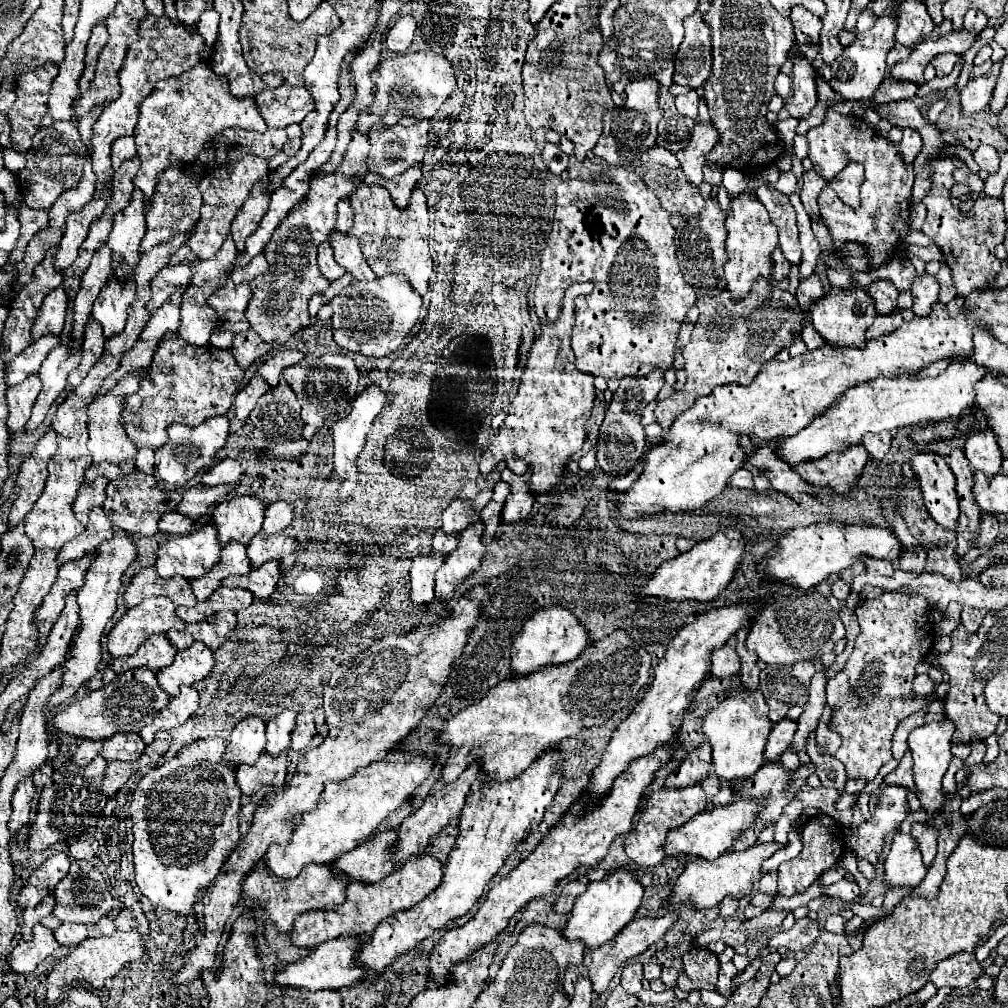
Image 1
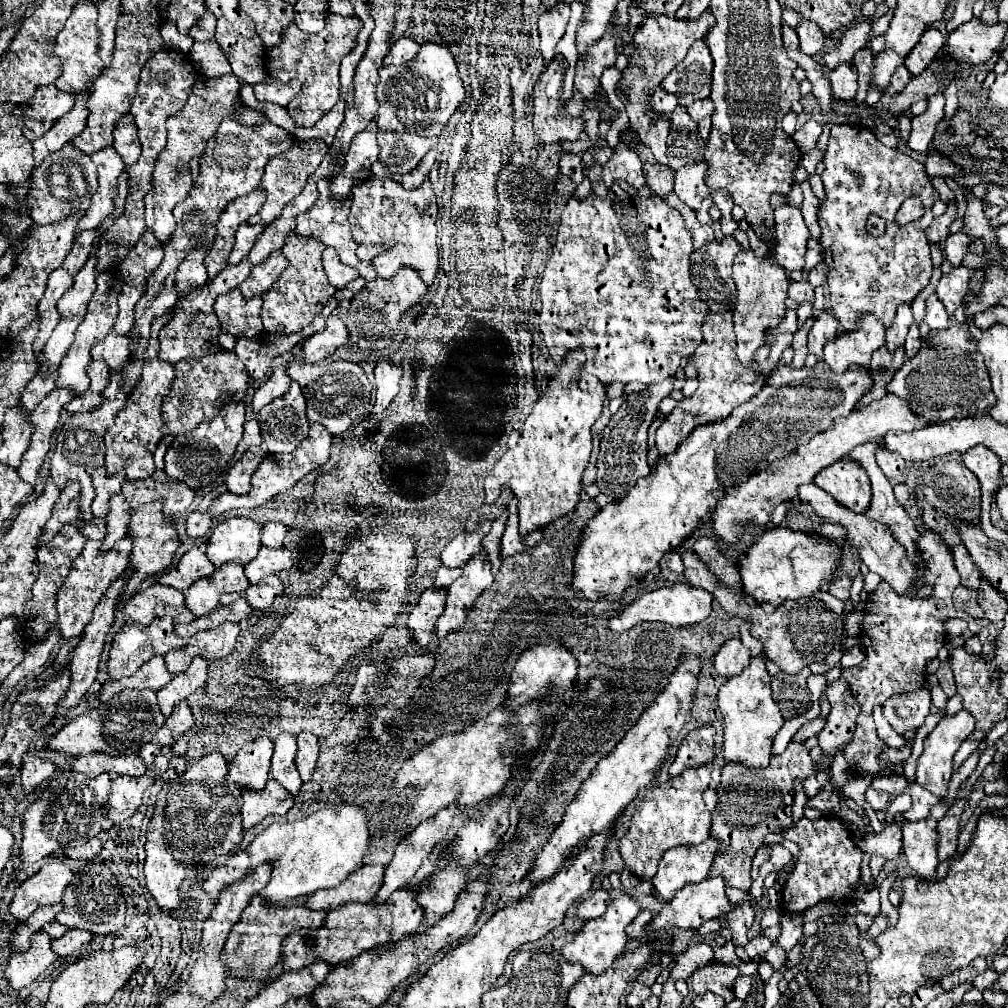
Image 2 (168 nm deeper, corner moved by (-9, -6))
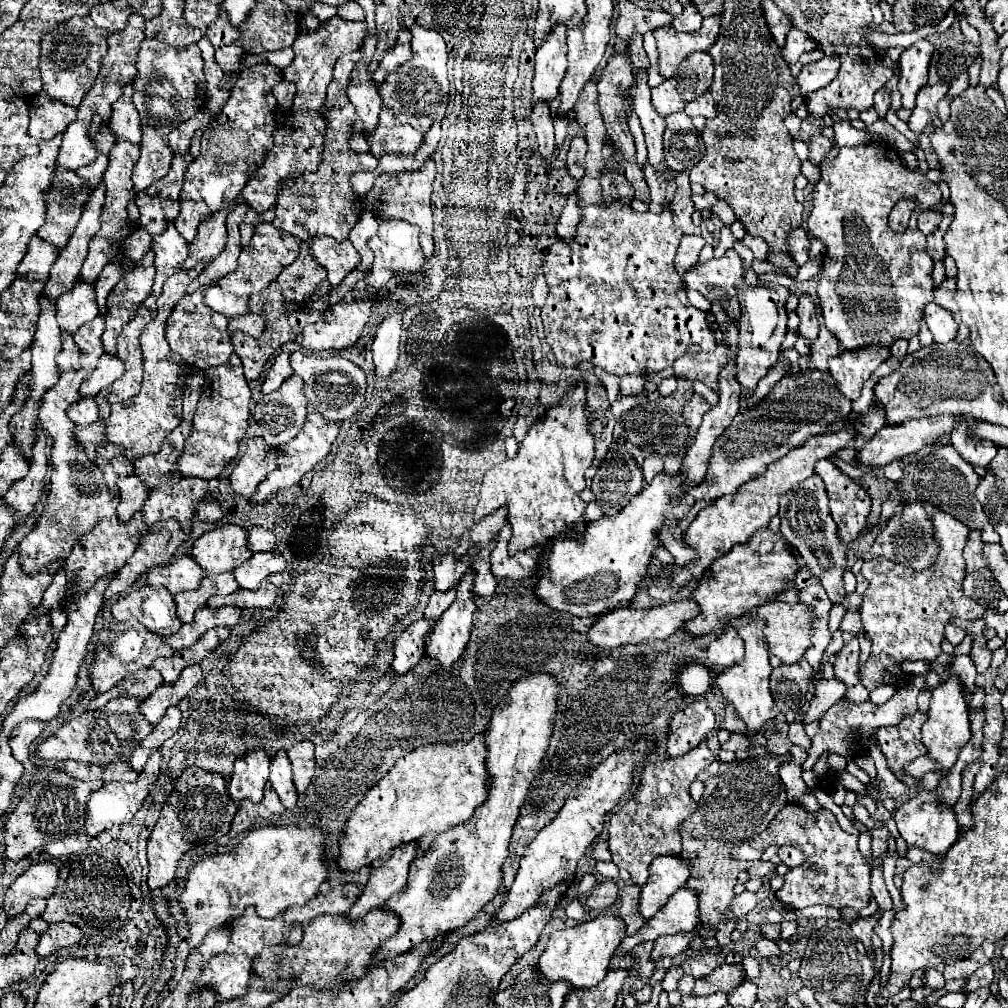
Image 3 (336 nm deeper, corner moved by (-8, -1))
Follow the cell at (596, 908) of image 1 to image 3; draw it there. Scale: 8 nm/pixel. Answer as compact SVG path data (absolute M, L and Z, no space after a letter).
M604 911L598 917L594 917L592 921L584 921L570 929L552 933L546 943L546 951L540 957L538 967L546 975L548 981L566 979L566 981L570 981L572 989L594 987L606 977L610 959L624 937L626 937L626 923L620 917L620 913Z

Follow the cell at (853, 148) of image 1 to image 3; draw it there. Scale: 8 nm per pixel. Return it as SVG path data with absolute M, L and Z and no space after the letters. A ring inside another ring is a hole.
M866 143L858 147L840 147L840 153L832 161L820 165L822 177L812 193L812 213L806 221L808 231L820 239L826 247L822 275L818 283L818 297L824 315L824 325L830 329L844 349L856 349L868 343L892 345L896 339L910 339L918 333L918 321L922 319L924 305L934 301L932 297L932 257L926 251L926 237L916 227L918 215L924 211L922 203L940 203L942 193L936 183L920 171L910 171L902 165L898 151L890 143ZM914 197L918 201L908 229L894 233L888 227L888 215L892 207L904 199Z

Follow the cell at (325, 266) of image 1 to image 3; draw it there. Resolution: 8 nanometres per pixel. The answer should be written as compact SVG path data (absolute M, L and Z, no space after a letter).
M316 237L314 241L310 241L310 247L312 255L316 255L320 265L326 267L332 287L336 287L352 269L360 265L360 255L348 239L344 243L336 243L336 239Z

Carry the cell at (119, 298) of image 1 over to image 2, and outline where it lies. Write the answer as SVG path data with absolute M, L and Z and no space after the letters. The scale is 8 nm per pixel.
M111 330L103 342L97 342L95 348L91 350L93 360L103 360L109 370L111 368L121 368L121 364L125 364L125 360L129 360L129 334L119 336L115 334L115 330Z

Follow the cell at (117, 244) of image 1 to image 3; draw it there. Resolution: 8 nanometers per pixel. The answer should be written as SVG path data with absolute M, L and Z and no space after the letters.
M150 249L136 267L126 271L106 299L106 331L102 335L104 351L116 353L116 339L124 325L134 319L138 305L150 295L154 283L154 251Z

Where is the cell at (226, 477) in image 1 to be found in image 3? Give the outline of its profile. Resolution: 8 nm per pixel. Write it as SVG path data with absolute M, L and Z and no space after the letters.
M250 437L246 441L246 453L230 475L230 487L238 495L250 497L272 469L276 469L276 449L266 445L262 437Z

